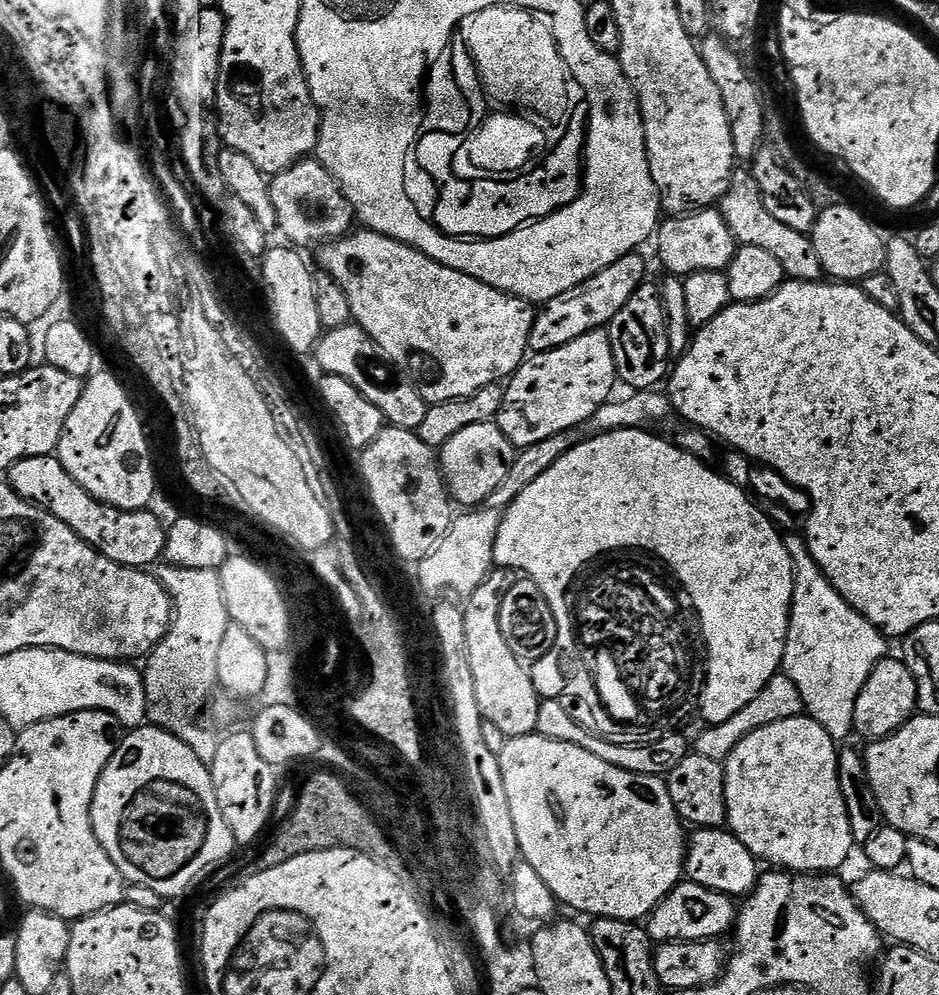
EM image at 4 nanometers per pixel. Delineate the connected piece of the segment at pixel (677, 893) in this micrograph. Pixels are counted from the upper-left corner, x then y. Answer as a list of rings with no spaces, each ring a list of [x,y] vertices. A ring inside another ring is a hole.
[[[681,882],[662,898],[662,902],[647,917],[648,936],[653,942],[669,944],[679,940],[720,940],[733,931],[738,915],[733,897],[718,890],[706,890],[691,882]]]

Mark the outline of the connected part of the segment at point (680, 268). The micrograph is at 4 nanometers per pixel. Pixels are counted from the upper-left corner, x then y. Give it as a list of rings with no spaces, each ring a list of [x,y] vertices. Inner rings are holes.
[[[715,207],[665,219],[655,233],[655,244],[660,264],[665,268],[663,271],[681,278],[702,270],[727,270],[732,265],[738,247],[730,226],[726,224],[726,218]]]

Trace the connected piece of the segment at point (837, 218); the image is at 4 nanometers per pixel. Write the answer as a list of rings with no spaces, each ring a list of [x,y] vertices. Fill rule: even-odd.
[[[837,202],[827,205],[817,215],[816,224],[810,233],[814,242],[814,250],[818,250],[818,258],[822,258],[822,266],[825,273],[836,282],[863,282],[870,274],[881,271],[884,268],[885,237],[880,237],[880,232],[859,212],[848,204]]]

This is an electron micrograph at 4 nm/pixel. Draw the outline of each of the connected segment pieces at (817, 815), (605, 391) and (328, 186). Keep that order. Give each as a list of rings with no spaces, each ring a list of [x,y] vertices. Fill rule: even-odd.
[[[807,714],[794,718],[786,718],[786,722],[774,722],[774,726],[762,726],[762,730],[754,730],[754,734],[746,734],[738,746],[729,754],[724,764],[726,774],[726,806],[728,807],[727,827],[746,845],[757,861],[769,860],[769,865],[793,874],[832,874],[848,860],[854,849],[854,841],[850,834],[850,818],[846,814],[846,802],[842,798],[842,790],[838,786],[838,744],[817,720]]]
[[[607,331],[582,334],[582,338],[574,338],[574,342],[566,342],[566,346],[549,352],[538,352],[525,359],[520,369],[507,381],[502,410],[496,415],[494,423],[516,450],[530,448],[545,442],[551,436],[562,434],[563,431],[579,429],[587,425],[588,419],[598,408],[610,400],[613,395],[611,392],[615,388],[618,388],[618,377],[614,350]]]
[[[319,159],[299,160],[293,168],[287,168],[286,171],[271,177],[270,198],[274,202],[276,228],[279,231],[284,231],[284,236],[288,239],[285,241],[291,242],[293,245],[316,244],[315,246],[323,246],[340,239],[341,236],[347,236],[353,231],[354,213],[352,206],[344,197],[344,192],[341,190],[338,181],[324,169],[324,165],[320,163]]]

